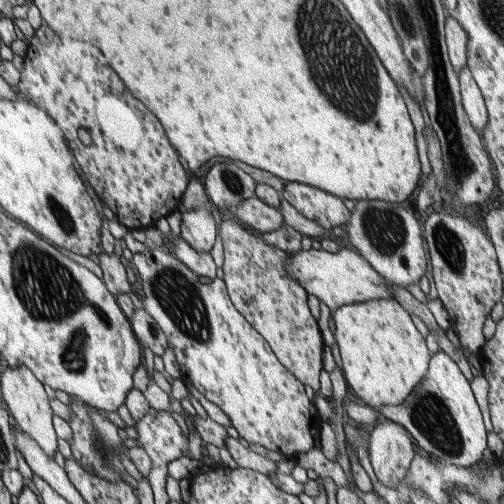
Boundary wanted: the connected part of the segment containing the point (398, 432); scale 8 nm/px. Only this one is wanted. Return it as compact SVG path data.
M380 418L377 426L372 427L368 440L368 454L376 478L388 488L398 488L407 478L417 450L414 440L402 425Z

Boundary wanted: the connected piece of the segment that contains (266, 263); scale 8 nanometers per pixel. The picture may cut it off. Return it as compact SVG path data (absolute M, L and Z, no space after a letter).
M224 220L220 226L220 236L223 240L224 248L224 282L227 284L228 292L231 300L235 303L235 307L239 309L247 320L262 336L264 340L271 344L275 351L275 355L279 360L304 384L313 388L318 393L320 385L318 384L318 376L322 370L322 350L324 350L324 340L322 334L318 330L318 322L316 316L310 314L308 308L309 302L306 302L306 291L298 281L295 281L285 269L287 263L286 254L282 249L274 246L268 246L258 234L254 236L252 231L244 230L240 224L236 224L234 220Z

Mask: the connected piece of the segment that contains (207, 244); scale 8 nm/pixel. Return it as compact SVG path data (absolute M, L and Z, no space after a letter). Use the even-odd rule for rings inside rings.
M208 206L200 207L181 216L181 238L199 253L210 253L218 236L210 211Z

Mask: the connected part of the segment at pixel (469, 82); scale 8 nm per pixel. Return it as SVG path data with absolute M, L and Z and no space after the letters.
M464 66L459 72L459 83L464 110L474 125L474 129L481 136L488 122L488 113L477 80L472 76L471 70L467 66Z

